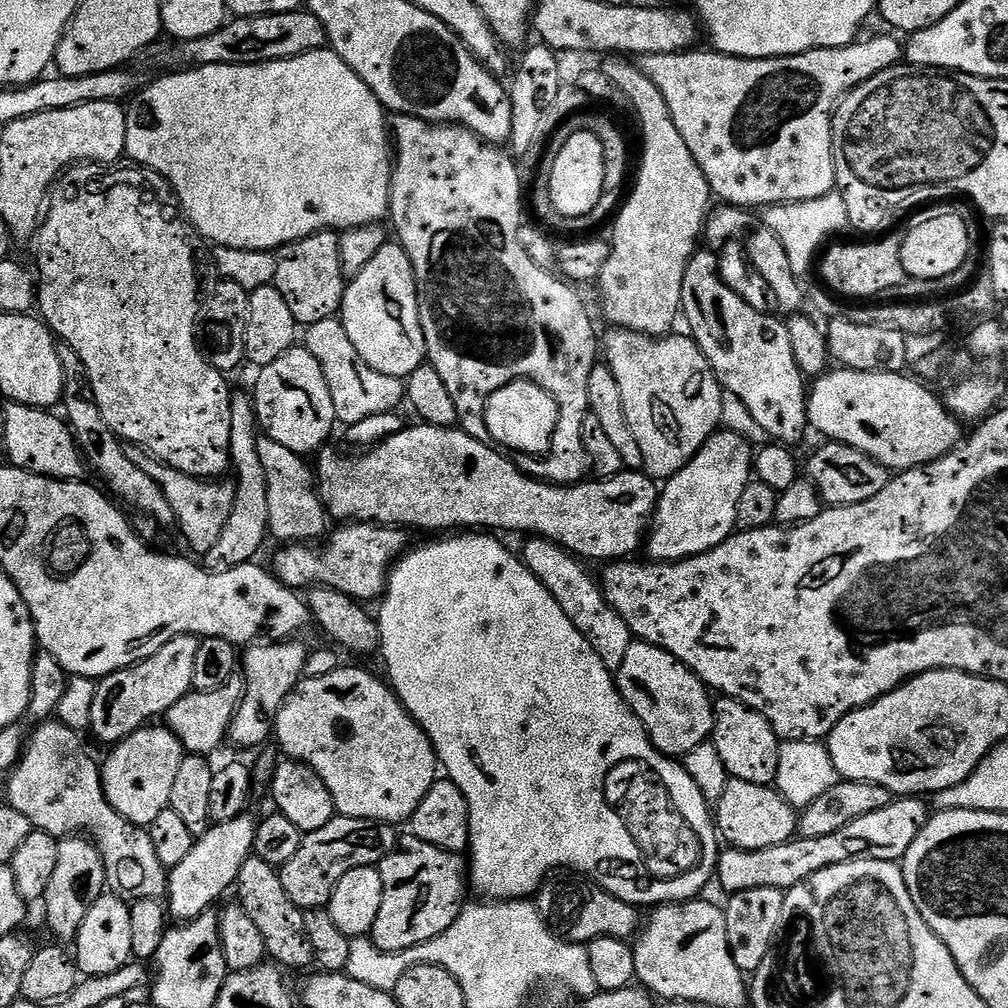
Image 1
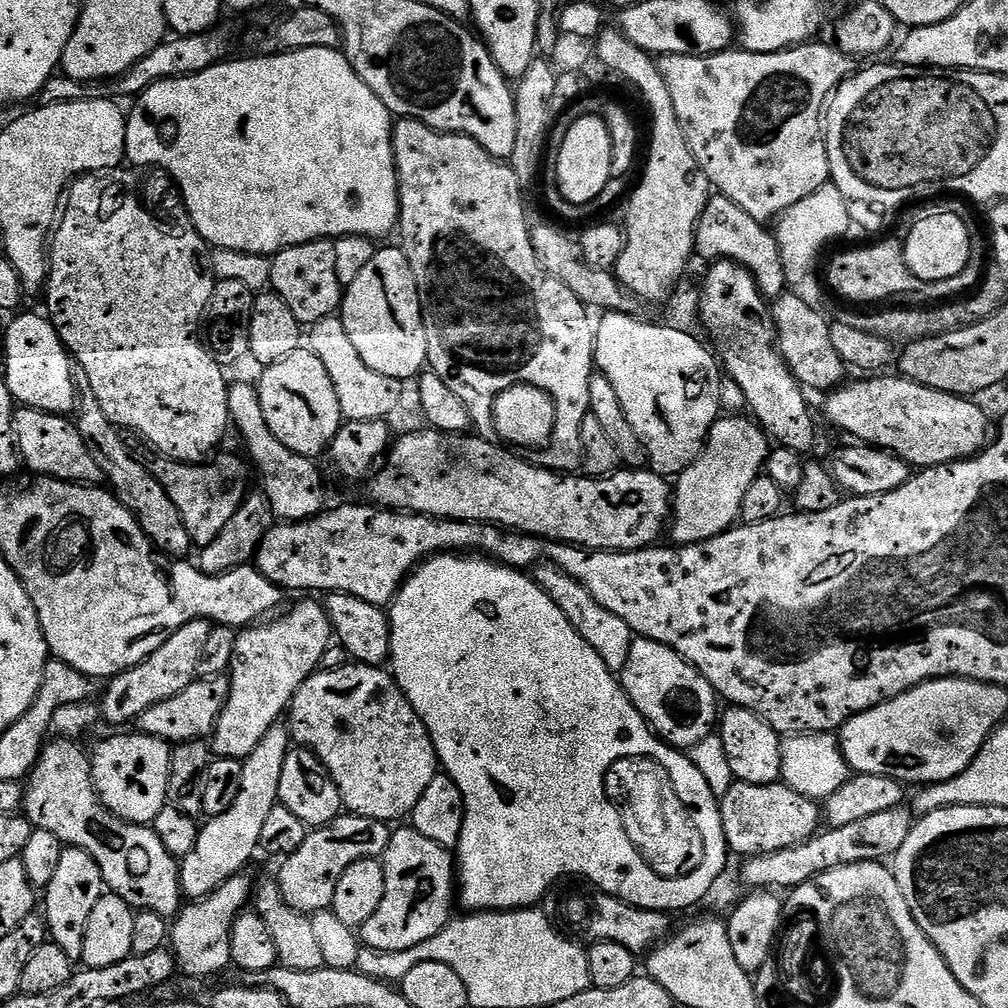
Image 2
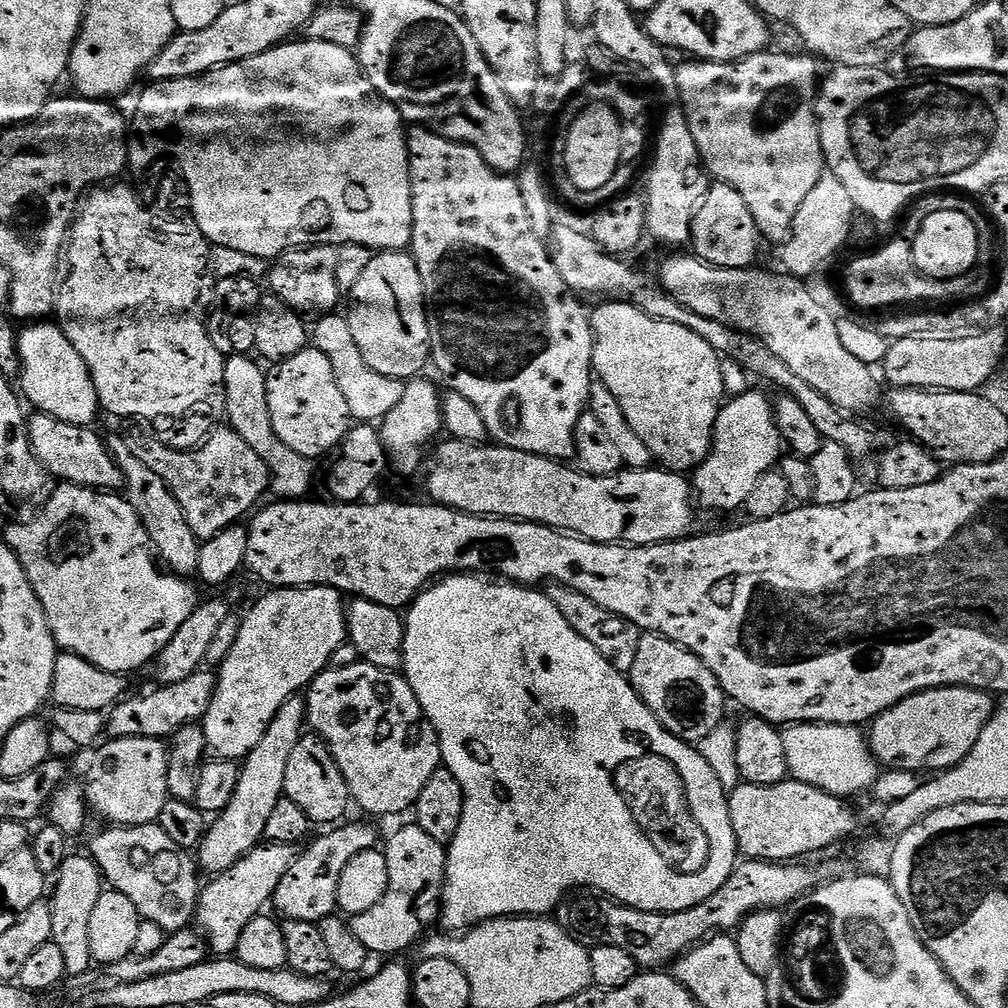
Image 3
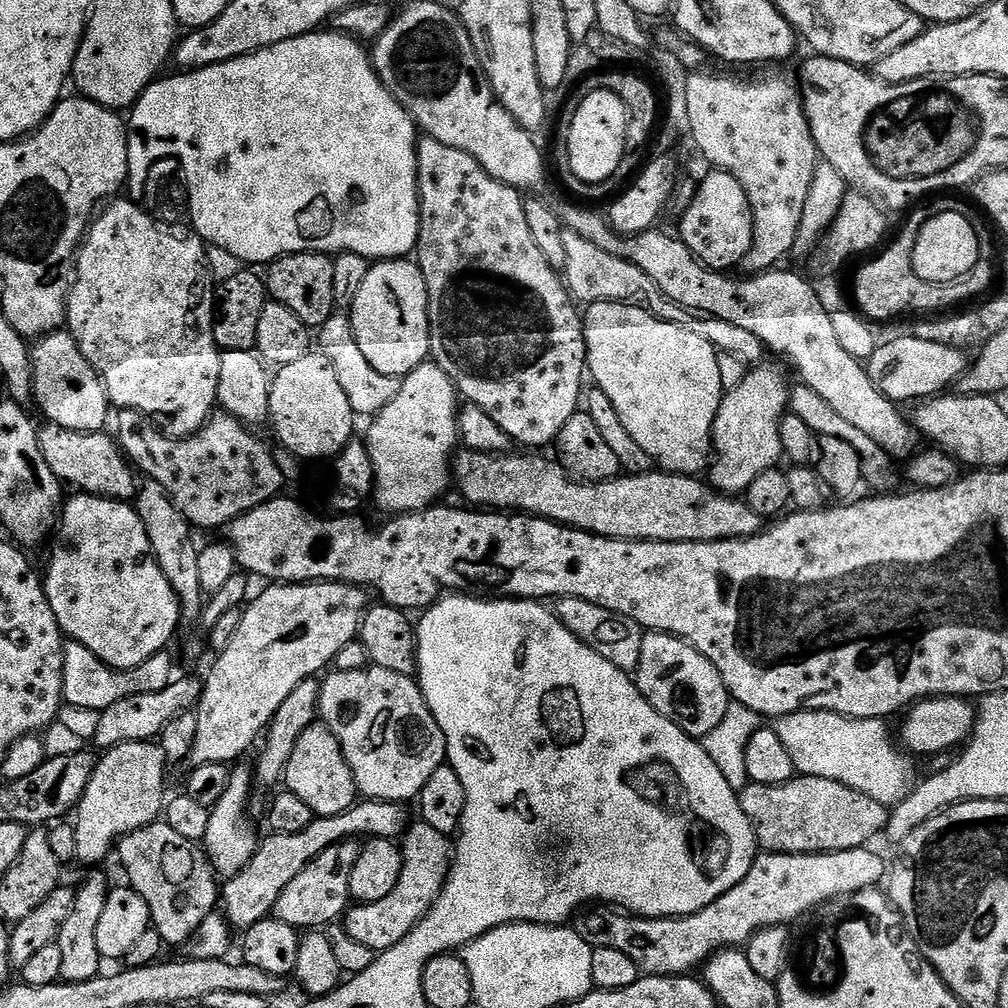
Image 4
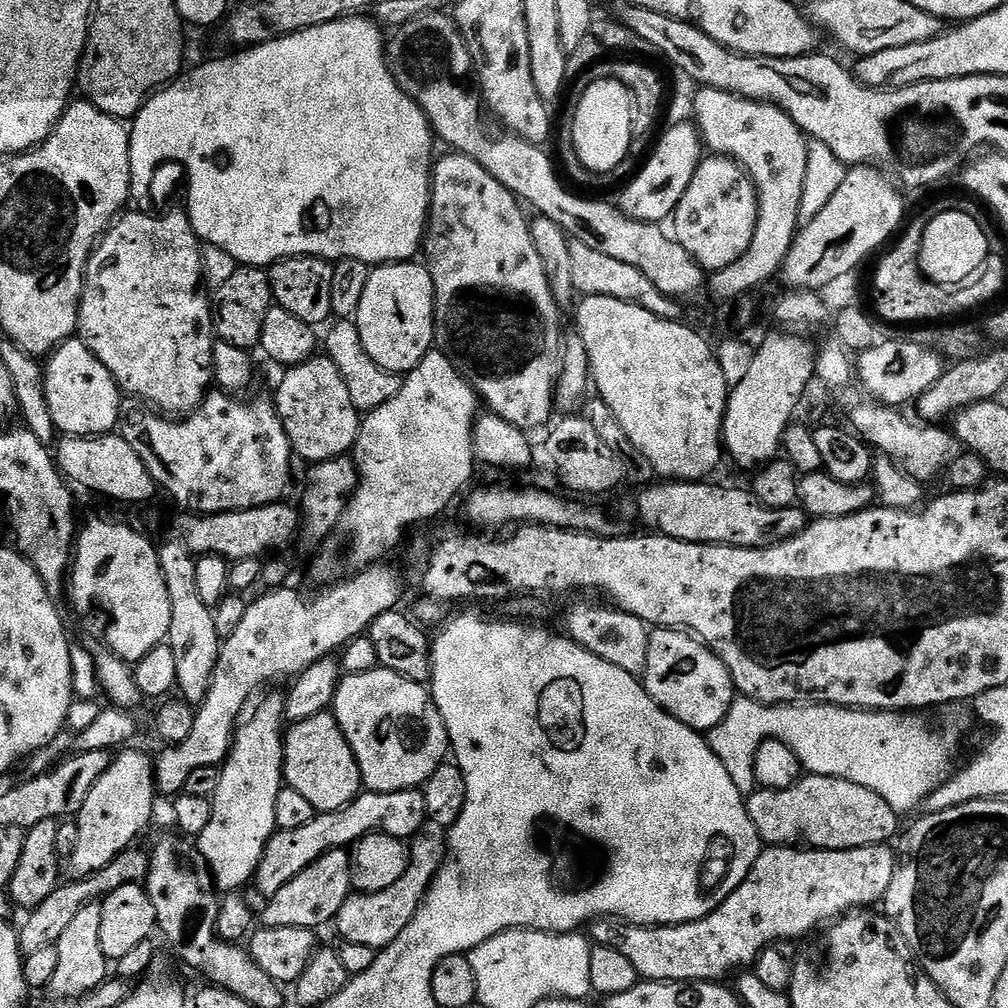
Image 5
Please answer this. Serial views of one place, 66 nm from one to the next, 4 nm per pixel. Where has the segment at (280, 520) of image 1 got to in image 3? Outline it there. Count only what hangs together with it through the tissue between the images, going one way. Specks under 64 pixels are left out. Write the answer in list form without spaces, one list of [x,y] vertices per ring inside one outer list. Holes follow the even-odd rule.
[[[248,356],[227,357],[224,362],[224,393],[226,394],[224,410],[227,427],[233,428],[242,438],[242,442],[246,442],[246,446],[250,446],[250,450],[254,450],[254,454],[258,454],[258,458],[262,458],[262,462],[268,468],[271,476],[271,491],[273,493],[276,491],[280,500],[305,499],[309,495],[308,491],[312,488],[312,468],[314,468],[314,464],[308,457],[290,450],[290,446],[286,446],[286,442],[282,442],[282,438],[278,438],[278,434],[274,434],[274,422],[270,422],[268,378],[265,369],[260,369]]]

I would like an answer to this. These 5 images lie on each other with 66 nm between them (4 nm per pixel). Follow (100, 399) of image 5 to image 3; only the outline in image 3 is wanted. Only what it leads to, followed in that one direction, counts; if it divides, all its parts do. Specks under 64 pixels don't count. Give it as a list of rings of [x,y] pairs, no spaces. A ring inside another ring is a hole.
[[[32,322],[25,328],[28,329],[25,332],[23,329],[18,336],[21,367],[18,388],[23,399],[31,407],[33,404],[36,412],[44,412],[67,424],[95,425],[96,415],[101,415],[102,409],[82,354],[70,346],[70,338],[66,338],[55,322]]]

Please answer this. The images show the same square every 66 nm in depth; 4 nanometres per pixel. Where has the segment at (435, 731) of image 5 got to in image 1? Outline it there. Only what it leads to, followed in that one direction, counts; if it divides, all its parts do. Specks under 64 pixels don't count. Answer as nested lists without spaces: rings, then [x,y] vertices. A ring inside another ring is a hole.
[[[341,666],[330,674],[301,679],[300,683],[296,685],[296,689],[288,695],[286,702],[281,706],[280,713],[276,715],[274,740],[280,743],[280,748],[284,751],[283,755],[287,759],[301,760],[316,771],[318,778],[322,778],[326,790],[330,790],[330,794],[334,798],[334,806],[339,815],[358,818],[359,820],[377,820],[380,824],[400,826],[403,820],[404,823],[411,821],[414,810],[418,810],[418,802],[422,802],[422,798],[426,798],[430,786],[436,783],[438,779],[438,773],[436,773],[436,768],[438,772],[438,757],[436,747],[432,745],[432,739],[424,733],[419,722],[404,709],[404,703],[396,696],[391,687],[383,679],[381,680],[374,673],[367,672],[364,668],[348,668],[348,666]]]

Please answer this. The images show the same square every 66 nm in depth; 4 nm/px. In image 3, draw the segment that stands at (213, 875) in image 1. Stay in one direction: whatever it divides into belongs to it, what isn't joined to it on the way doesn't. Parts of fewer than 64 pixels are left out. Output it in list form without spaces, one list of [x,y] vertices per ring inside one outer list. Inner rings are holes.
[[[300,694],[291,696],[282,706],[282,710],[278,710],[278,714],[274,714],[270,726],[266,726],[266,734],[262,734],[262,742],[258,742],[258,746],[254,746],[254,750],[250,750],[250,754],[244,757],[240,769],[238,790],[234,790],[234,798],[230,798],[230,806],[226,806],[226,810],[213,819],[216,820],[213,824],[211,821],[210,827],[205,831],[204,837],[198,845],[198,864],[203,871],[205,868],[208,874],[215,874],[230,870],[230,866],[237,864],[250,849],[264,840],[264,831],[270,813],[274,811],[274,806],[278,806],[280,800],[285,799],[286,765],[290,762],[290,754],[294,754],[294,746],[298,746],[298,742],[306,734],[307,714],[307,699]]]

